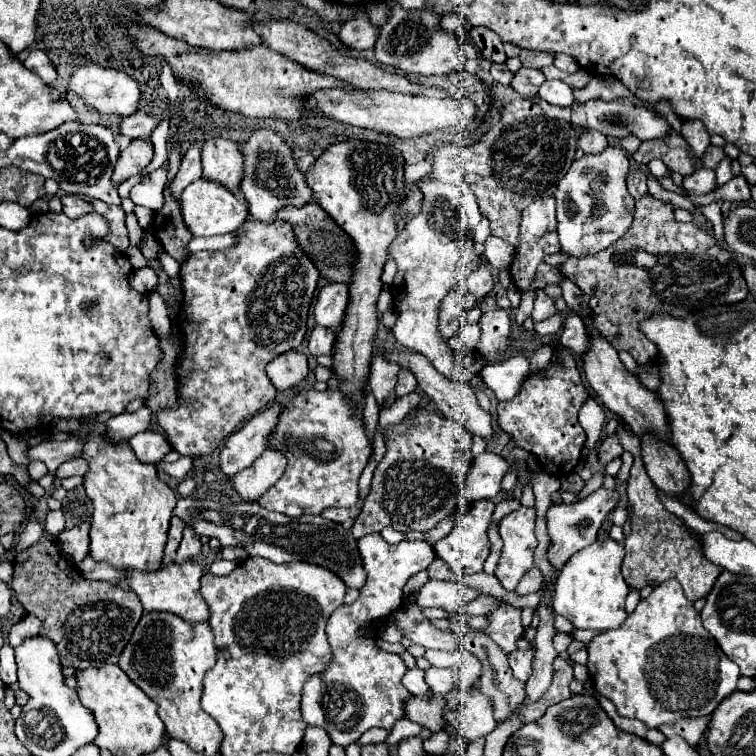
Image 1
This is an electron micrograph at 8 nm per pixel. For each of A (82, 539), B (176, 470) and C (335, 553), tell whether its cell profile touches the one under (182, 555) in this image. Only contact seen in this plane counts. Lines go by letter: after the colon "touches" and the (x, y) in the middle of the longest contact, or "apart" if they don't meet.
A: apart
B: apart
C: touches (193, 529)

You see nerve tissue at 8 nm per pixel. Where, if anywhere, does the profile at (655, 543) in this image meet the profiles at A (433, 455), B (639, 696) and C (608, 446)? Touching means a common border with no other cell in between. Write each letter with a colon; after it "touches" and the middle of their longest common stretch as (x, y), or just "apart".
A: apart
B: touches (681, 587)
C: touches (620, 440)

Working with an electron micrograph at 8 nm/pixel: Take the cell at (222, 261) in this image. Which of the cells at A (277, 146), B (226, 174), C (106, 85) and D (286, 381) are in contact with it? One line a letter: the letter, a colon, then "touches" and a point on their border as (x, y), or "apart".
A: touches (262, 221)
B: apart
C: apart
D: touches (269, 362)

